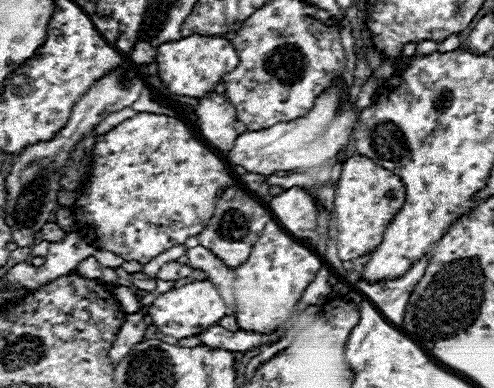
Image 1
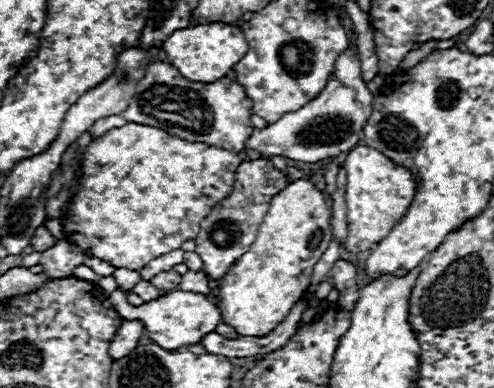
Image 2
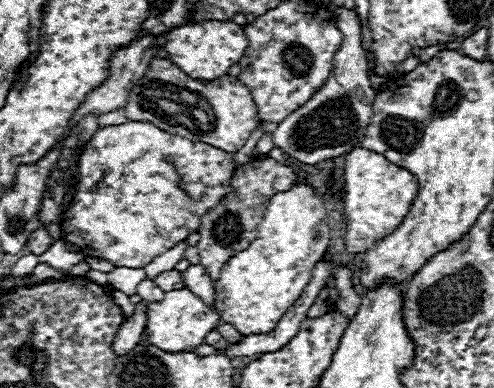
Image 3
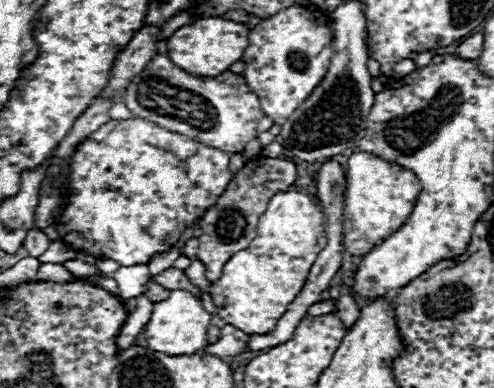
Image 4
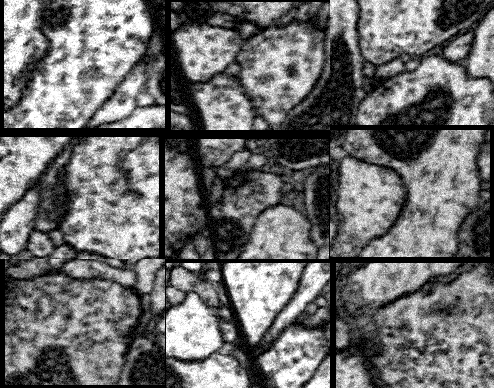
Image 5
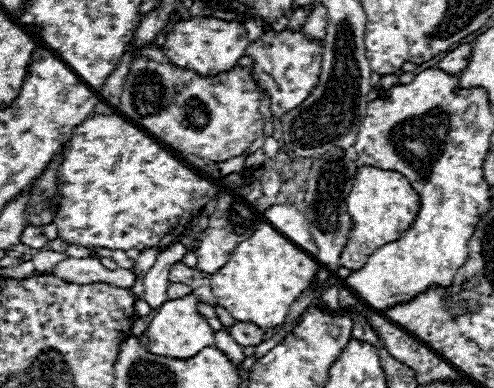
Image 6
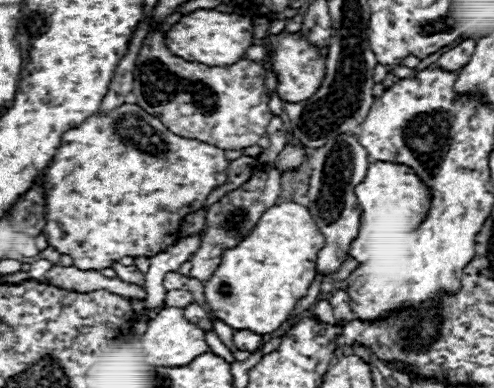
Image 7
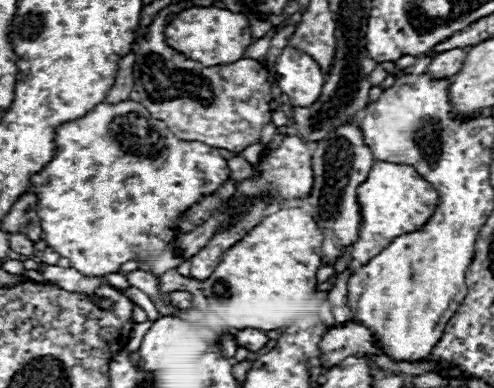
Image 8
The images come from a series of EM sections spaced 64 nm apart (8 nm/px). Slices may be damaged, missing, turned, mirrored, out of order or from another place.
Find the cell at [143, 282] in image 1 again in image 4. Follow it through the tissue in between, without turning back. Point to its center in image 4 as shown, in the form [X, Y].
[159, 294]

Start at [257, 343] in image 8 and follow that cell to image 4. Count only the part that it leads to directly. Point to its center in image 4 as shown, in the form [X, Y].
[232, 343]

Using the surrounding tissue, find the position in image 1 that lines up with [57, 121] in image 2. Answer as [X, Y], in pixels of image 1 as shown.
[65, 112]

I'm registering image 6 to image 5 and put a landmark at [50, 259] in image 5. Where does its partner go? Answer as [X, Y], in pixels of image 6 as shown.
[39, 260]

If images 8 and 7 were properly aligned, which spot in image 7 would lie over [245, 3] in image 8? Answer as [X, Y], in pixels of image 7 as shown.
[245, 3]

